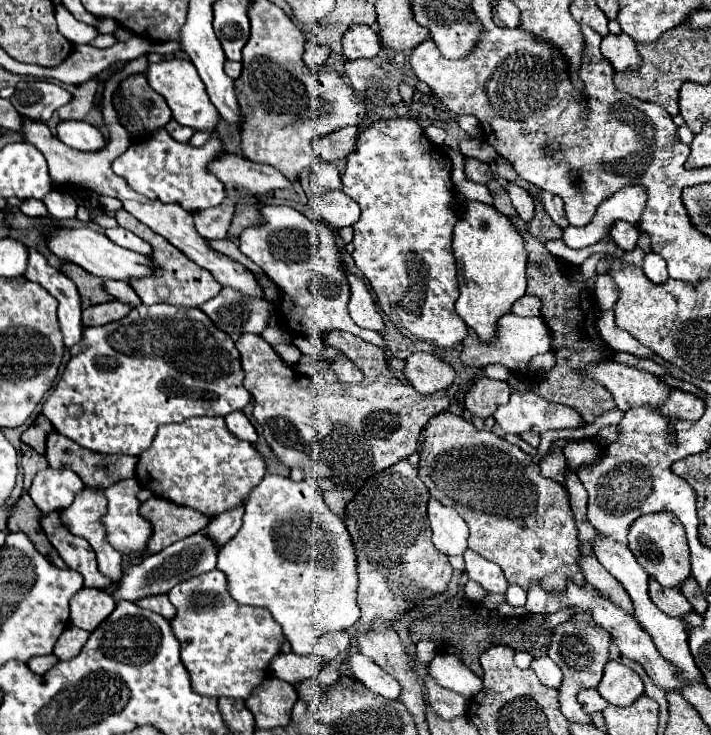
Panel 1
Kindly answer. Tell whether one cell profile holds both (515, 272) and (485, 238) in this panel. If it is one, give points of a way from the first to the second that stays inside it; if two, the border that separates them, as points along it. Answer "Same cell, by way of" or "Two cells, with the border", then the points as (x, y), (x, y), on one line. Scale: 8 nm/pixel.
Same cell, by way of (501, 253)

